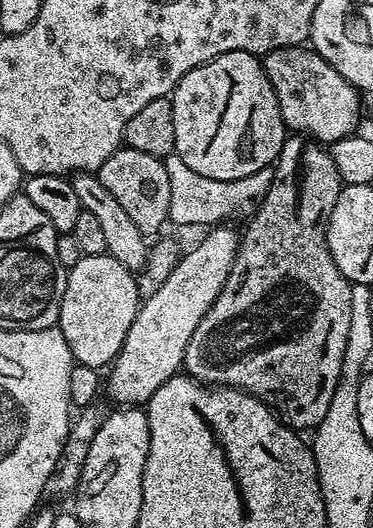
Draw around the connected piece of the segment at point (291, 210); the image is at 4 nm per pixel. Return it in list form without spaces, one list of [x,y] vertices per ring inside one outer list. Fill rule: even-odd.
[[[302,135],[287,136],[273,170],[272,183],[268,187],[268,191],[262,196],[262,200],[257,202],[256,208],[249,218],[251,221],[250,226],[246,229],[246,234],[244,232],[241,234],[238,253],[232,263],[232,271],[228,275],[216,303],[212,303],[208,315],[204,315],[204,319],[200,319],[200,323],[184,351],[182,369],[194,380],[201,381],[207,387],[243,389],[245,393],[259,397],[265,405],[270,406],[281,417],[285,425],[290,426],[291,429],[313,431],[317,429],[320,419],[324,419],[324,415],[328,415],[328,403],[332,403],[332,395],[336,391],[338,380],[342,374],[344,347],[348,343],[348,331],[352,327],[352,319],[356,315],[356,309],[354,309],[355,290],[350,281],[344,279],[344,275],[340,275],[340,267],[336,267],[336,263],[332,263],[332,255],[328,251],[328,239],[326,238],[328,219],[332,215],[332,207],[336,207],[336,199],[340,195],[343,183],[338,174],[336,163],[330,158],[329,148]]]

